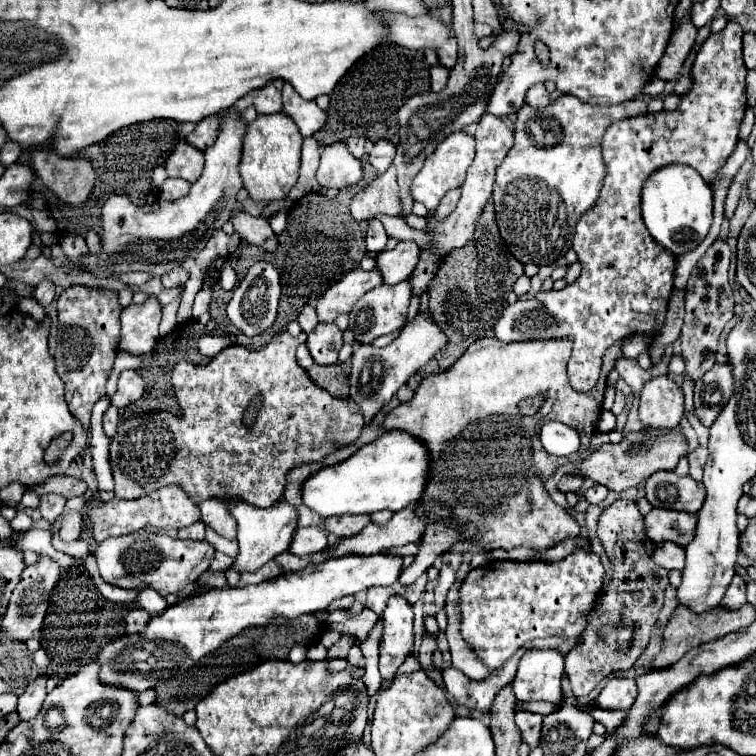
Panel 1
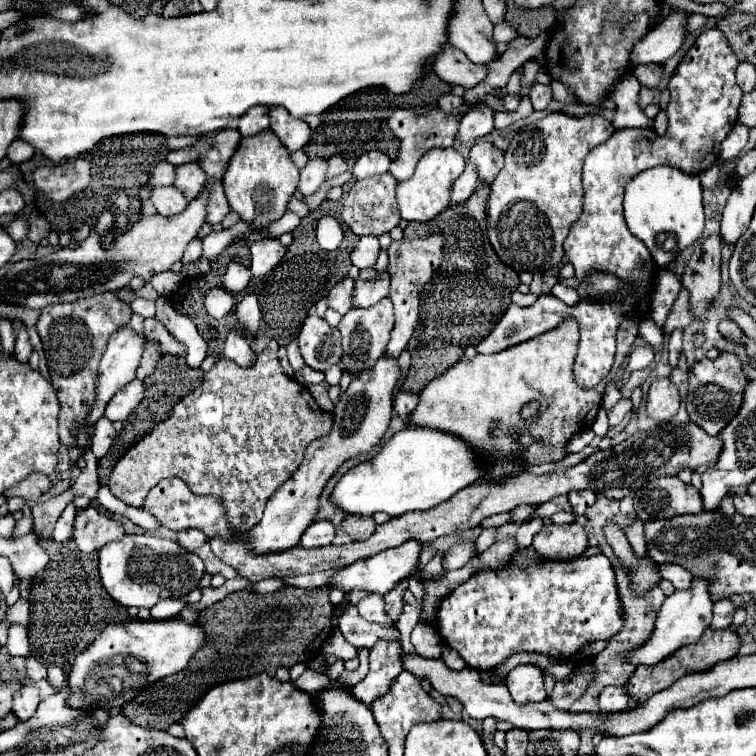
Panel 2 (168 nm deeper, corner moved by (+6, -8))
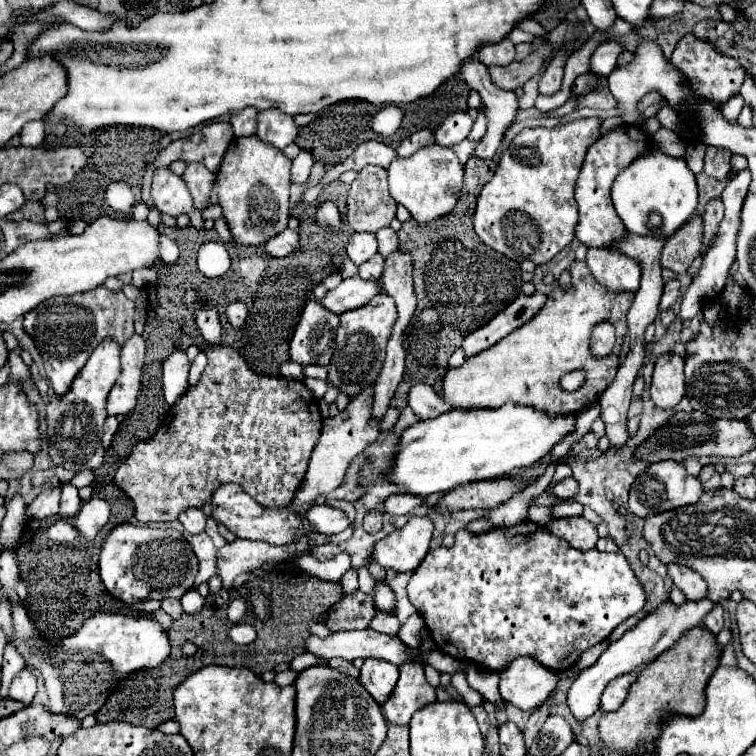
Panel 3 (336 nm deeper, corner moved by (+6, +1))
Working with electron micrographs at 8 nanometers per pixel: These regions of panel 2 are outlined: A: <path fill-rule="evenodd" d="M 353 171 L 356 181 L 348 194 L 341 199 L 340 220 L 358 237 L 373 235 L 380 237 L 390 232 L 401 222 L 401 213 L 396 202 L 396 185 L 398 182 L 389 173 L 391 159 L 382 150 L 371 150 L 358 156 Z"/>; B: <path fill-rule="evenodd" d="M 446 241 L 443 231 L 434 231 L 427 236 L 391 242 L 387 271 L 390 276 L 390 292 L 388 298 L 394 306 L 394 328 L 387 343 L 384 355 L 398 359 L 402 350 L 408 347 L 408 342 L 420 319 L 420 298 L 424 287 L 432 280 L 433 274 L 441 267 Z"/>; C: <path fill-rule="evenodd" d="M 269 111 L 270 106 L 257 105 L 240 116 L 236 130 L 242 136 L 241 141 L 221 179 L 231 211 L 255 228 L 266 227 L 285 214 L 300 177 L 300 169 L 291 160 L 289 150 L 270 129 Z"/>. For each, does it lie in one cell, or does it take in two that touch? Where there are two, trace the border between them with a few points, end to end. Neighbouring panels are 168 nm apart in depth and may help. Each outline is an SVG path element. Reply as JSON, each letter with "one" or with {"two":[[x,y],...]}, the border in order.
{"A":{"two":[[388,172],[372,176],[356,180]]},"B":"one","C":{"two":[[269,129],[255,133],[242,137]]}}

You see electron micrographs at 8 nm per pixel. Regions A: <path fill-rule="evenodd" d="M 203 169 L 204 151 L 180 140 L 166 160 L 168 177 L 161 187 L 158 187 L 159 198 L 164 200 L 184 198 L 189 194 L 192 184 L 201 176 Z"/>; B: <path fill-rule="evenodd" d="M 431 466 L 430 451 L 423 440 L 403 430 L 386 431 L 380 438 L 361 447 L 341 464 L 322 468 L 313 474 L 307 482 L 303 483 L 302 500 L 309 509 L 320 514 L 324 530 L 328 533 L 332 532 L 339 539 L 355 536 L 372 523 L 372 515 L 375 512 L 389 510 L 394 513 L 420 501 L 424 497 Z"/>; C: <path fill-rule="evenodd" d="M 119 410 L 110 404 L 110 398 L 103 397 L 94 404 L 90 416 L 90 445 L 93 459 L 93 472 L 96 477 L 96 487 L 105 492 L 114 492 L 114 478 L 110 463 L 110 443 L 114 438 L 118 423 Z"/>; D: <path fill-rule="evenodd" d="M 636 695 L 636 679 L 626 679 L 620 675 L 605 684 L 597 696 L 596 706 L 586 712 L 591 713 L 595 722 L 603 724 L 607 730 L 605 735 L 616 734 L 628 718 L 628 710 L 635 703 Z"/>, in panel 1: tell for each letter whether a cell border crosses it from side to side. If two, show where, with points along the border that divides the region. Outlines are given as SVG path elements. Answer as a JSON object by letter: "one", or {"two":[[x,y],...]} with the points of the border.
{"A":{"two":[[168,177],[180,177],[191,185]]},"B":{"two":[[371,515],[367,513],[345,513],[326,517],[323,520]]},"C":{"two":[[110,404],[101,418],[102,430],[110,439]]},"D":{"two":[[596,706],[598,705],[602,709],[627,711]]}}

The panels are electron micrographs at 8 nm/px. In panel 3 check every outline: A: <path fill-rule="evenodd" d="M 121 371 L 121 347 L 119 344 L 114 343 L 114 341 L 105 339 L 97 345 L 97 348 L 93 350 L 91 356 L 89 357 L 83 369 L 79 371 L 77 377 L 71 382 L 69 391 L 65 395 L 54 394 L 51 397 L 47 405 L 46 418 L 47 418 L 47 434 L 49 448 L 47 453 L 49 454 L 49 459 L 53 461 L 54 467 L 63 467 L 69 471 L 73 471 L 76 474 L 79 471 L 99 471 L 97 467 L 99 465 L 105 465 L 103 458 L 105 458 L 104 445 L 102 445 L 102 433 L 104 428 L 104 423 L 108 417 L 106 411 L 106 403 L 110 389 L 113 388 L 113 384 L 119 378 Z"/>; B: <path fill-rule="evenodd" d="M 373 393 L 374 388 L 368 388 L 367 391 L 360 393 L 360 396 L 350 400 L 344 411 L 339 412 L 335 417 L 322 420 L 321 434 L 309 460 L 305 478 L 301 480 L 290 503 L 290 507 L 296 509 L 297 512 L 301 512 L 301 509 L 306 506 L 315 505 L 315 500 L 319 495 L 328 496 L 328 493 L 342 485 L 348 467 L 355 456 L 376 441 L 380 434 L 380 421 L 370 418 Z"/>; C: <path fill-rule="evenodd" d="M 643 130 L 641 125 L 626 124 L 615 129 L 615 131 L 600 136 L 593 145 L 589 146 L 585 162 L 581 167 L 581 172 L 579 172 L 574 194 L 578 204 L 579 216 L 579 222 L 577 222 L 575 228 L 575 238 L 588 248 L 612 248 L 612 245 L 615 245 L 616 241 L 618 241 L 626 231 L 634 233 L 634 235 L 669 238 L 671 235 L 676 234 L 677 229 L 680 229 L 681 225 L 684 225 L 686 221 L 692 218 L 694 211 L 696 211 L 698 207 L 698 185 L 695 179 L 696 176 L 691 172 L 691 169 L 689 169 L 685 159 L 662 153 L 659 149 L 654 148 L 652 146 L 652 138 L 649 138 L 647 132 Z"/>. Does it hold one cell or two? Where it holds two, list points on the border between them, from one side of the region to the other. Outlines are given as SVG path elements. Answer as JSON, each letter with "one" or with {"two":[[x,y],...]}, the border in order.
{"A":"one","B":"one","C":{"two":[[652,147],[625,166],[614,177],[610,186],[612,207],[626,230]]}}

